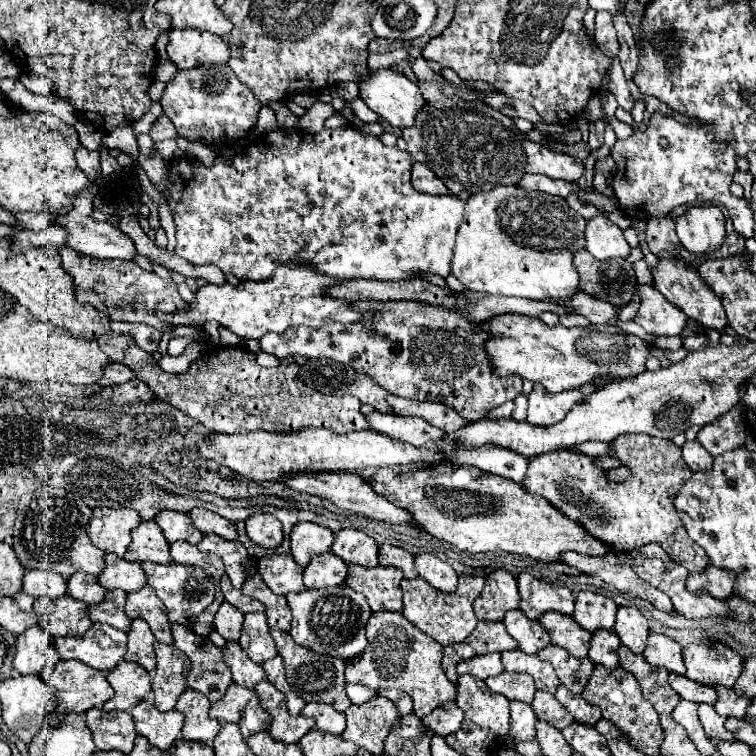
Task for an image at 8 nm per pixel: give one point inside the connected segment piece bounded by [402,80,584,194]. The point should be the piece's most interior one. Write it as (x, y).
(471, 147)

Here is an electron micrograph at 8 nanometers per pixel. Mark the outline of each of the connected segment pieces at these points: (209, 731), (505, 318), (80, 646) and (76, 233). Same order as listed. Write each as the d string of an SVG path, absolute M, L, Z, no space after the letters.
M190 688L184 690L178 698L176 710L180 710L184 714L184 728L182 728L184 740L210 744L222 728L218 720L212 720L208 716L210 700L202 692L196 692Z
M498 314L488 318L486 322L478 324L482 332L488 332L488 340L484 342L486 356L490 360L490 366L496 376L520 376L532 382L538 382L544 386L546 392L558 394L572 388L580 388L586 382L592 382L602 376L614 376L614 378L632 378L646 370L646 358L650 354L650 346L646 340L626 334L618 326L606 326L606 324L590 324L586 328L564 328L564 326L546 326L540 318L522 316L522 314Z
M94 624L84 636L54 638L60 658L74 658L96 670L110 672L126 652L126 634L110 624Z
M86 188L82 192L76 194L76 200L74 200L74 206L70 212L58 216L54 220L56 226L64 228L68 232L68 238L66 238L66 244L70 248L74 248L76 252L80 254L86 254L86 256L94 256L94 258L124 258L124 260L130 260L134 258L136 254L136 248L134 248L134 242L130 240L130 236L126 236L120 228L114 228L110 224L104 224L104 222L96 222L92 218L93 200L96 192L92 188Z

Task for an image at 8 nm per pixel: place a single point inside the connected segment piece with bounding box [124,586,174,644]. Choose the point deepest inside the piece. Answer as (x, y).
(145, 604)

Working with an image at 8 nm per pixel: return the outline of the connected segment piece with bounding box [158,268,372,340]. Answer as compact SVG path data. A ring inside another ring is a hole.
M278 268L270 280L264 282L240 282L236 286L232 284L206 284L196 290L196 298L188 304L184 312L176 314L158 314L162 322L168 322L172 326L194 326L204 328L210 322L216 322L220 328L230 330L242 340L258 340L266 332L284 334L290 328L296 326L308 326L308 328L322 328L322 324L328 322L342 322L352 324L360 318L370 318L372 314L360 314L350 308L350 302L344 300L330 300L322 296L322 290L330 288L330 284L340 284L338 280L326 280L326 276L318 276L316 272L310 272L310 268Z

